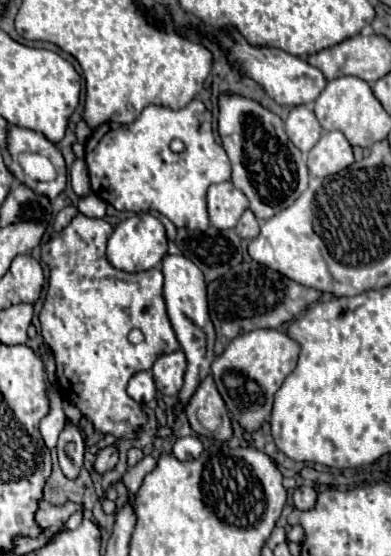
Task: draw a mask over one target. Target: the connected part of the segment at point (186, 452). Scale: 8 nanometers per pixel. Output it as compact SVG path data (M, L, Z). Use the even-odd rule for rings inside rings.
M197 436L179 438L179 440L173 444L173 456L179 458L179 460L197 458L201 452L203 452L203 442L201 442Z

